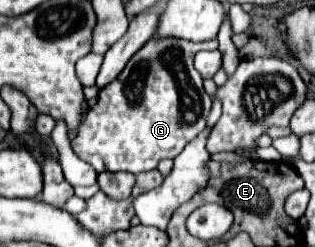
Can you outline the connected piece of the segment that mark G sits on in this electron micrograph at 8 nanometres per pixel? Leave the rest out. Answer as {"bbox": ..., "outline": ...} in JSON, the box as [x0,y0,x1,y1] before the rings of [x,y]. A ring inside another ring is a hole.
{"bbox":[72,37,218,173],"outline":[[[152,37],[134,57],[128,61],[120,77],[100,89],[98,103],[86,113],[78,137],[72,141],[74,153],[90,163],[98,173],[102,171],[128,171],[140,173],[156,169],[160,159],[174,159],[186,143],[190,143],[206,125],[206,117],[212,107],[210,95],[204,91],[202,77],[198,71],[192,71],[192,61],[198,51],[214,51],[218,41],[186,41],[178,37]]]}

